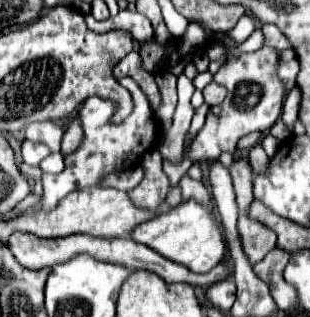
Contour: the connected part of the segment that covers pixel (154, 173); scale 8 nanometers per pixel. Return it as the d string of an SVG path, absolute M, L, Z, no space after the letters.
M157 149L147 151L141 163L145 169L145 179L141 181L141 187L131 189L129 193L137 205L143 205L143 209L157 209L169 191L169 181L167 175L163 173L159 151Z

